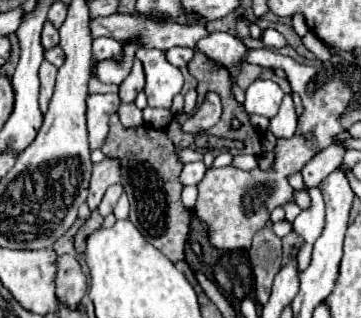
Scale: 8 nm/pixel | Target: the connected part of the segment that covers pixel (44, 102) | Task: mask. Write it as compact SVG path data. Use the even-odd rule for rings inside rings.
M44 60L40 66L38 77L40 80L39 107L42 113L46 113L48 103L50 103L50 95L54 91L54 83L56 83L56 67L50 65L50 62Z

